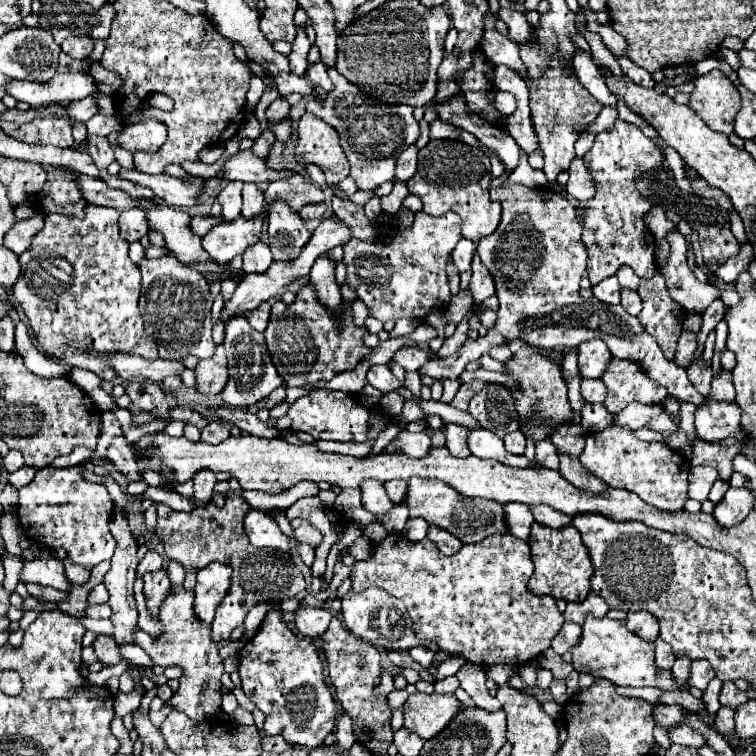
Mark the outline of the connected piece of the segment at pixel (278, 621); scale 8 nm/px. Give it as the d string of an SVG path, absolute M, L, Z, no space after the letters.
M271 610L259 632L245 642L239 652L239 676L243 692L249 700L265 712L265 734L279 734L293 746L315 748L321 746L335 730L337 706L331 694L331 686L323 676L323 662L315 644L307 638L295 636L279 610Z

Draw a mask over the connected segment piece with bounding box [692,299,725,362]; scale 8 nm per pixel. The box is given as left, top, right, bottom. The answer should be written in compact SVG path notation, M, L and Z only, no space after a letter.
M720 299L714 300L705 312L702 313L703 326L698 336L698 347L694 353L692 362L702 356L708 334L715 329L717 323L723 319L724 315L725 304Z

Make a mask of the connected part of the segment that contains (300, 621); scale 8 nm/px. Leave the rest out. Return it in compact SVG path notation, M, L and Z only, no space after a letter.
M301 606L295 612L295 626L303 636L317 638L321 636L331 620L331 612L325 608L313 608L313 606Z

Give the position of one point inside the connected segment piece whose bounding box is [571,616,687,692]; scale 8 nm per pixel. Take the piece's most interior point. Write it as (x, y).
(608, 648)

